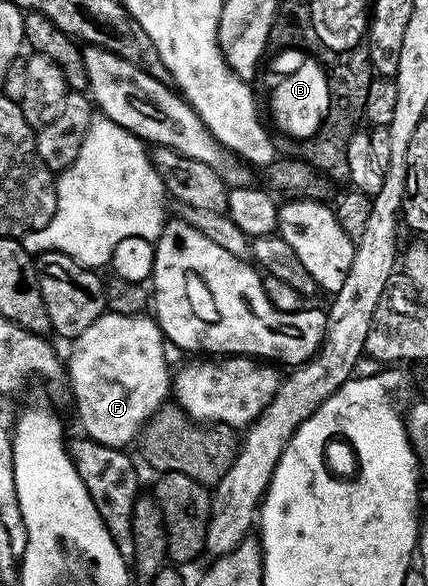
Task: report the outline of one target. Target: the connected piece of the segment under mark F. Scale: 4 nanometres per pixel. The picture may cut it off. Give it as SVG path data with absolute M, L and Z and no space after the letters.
M106 310L88 329L82 330L82 334L71 341L70 348L72 348L72 353L69 354L68 360L66 356L66 380L68 376L68 384L72 387L72 396L76 399L76 416L80 419L81 426L84 427L83 435L94 442L102 442L102 446L127 449L128 443L131 440L133 443L139 437L140 429L143 428L144 423L166 403L170 396L170 368L168 372L168 360L164 357L166 341L163 332L160 331L160 325L148 314L131 316Z

